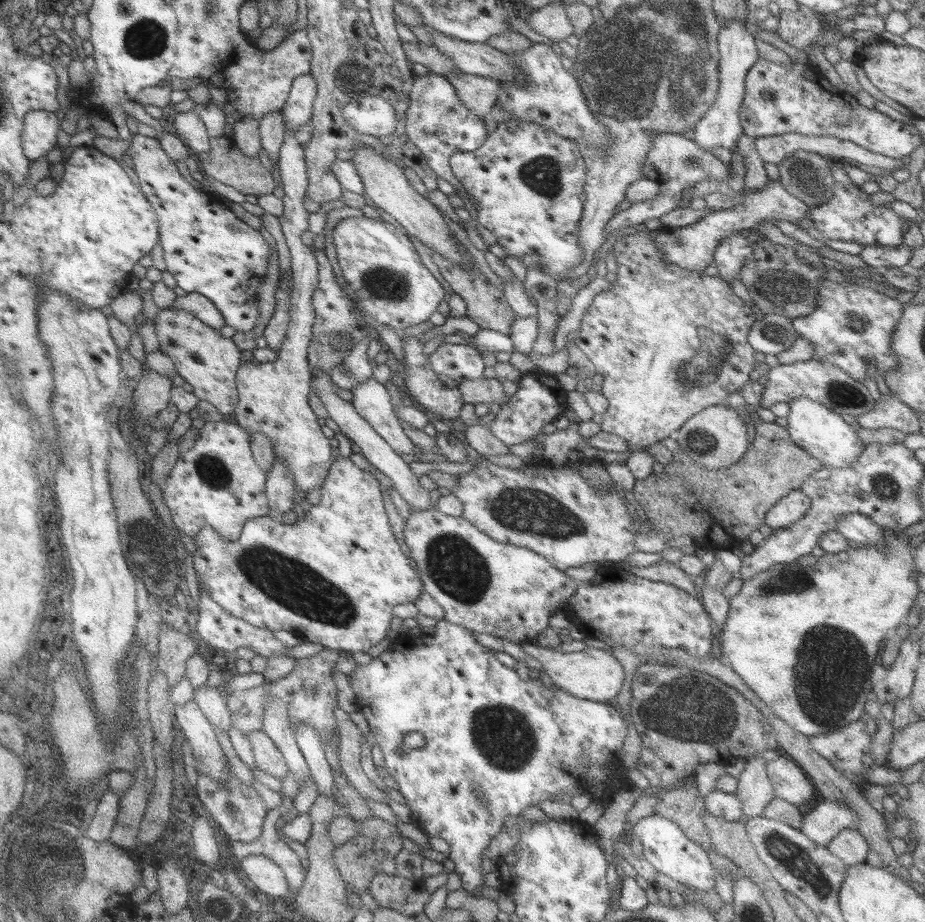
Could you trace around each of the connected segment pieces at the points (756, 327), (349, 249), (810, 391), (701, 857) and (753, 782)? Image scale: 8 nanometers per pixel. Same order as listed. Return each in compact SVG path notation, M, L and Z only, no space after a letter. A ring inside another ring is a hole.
M777 314L764 315L753 322L746 336L746 342L754 352L777 356L787 350L799 335L795 333L791 320Z
M347 217L332 229L337 266L361 310L373 322L400 332L413 324L426 322L447 296L439 282L421 264L413 245L402 229L381 218Z
M810 359L789 364L777 364L768 370L767 382L760 392L761 408L769 409L775 403L787 403L790 399L799 397L821 403L822 406L837 415L845 414L854 418L874 408L874 400L865 385L853 380L828 362Z
M651 814L635 823L631 828L631 834L639 839L642 844L643 858L657 873L672 878L691 891L703 892L703 890L714 888L716 869L712 867L706 851L686 839L673 822Z
M759 757L746 760L736 782L737 786L733 794L739 799L741 817L743 819L761 817L765 806L774 798L765 771L765 761Z

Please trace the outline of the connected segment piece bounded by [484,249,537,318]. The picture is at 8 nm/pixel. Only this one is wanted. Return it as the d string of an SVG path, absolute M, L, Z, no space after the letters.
M486 249L484 251L485 261L490 270L502 283L502 296L514 314L515 318L535 317L537 310L525 294L523 284L517 281L509 268L503 266L503 260L495 257Z

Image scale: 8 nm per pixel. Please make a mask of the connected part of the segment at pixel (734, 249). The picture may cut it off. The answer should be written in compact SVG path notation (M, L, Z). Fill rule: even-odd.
M724 236L714 250L713 266L717 269L717 277L730 286L733 279L738 279L739 270L751 254L752 248L744 236Z

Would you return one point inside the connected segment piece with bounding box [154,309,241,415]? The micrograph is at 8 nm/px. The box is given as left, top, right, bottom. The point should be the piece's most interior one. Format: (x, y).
(207, 361)

